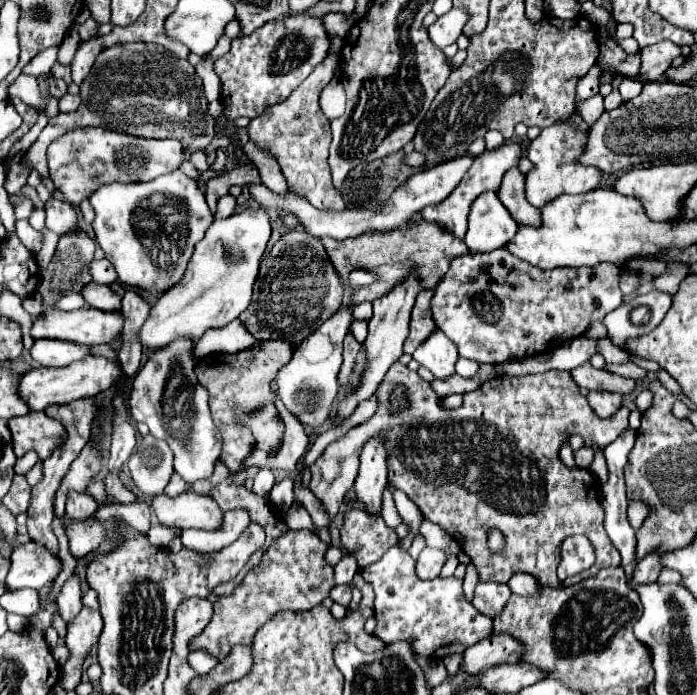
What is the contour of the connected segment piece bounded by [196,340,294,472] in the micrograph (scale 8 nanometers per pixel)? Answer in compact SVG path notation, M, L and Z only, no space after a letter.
M266 340L260 346L242 350L238 354L212 354L196 362L198 380L210 392L210 412L214 424L220 428L224 446L222 446L222 462L230 472L242 466L242 460L254 450L254 436L250 428L238 422L240 416L254 414L264 408L266 402L274 402L276 396L270 388L278 368L290 360L294 352L294 344L286 340Z

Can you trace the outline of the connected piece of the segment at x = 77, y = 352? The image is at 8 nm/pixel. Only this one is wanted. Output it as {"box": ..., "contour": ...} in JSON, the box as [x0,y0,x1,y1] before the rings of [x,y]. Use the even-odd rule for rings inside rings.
{"box":[30,338,90,368],"contour":[[[44,338],[40,342],[34,342],[34,346],[30,350],[32,358],[40,366],[62,368],[66,364],[72,364],[74,360],[82,360],[82,356],[90,356],[90,346],[70,344],[70,342],[62,342],[62,340],[50,340],[50,338]]]}

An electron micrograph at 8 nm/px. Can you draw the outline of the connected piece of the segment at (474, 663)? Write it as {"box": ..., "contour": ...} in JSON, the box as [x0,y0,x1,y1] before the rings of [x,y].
{"box":[462,634,524,674],"contour":[[[490,634],[486,638],[482,638],[480,642],[476,642],[474,646],[466,648],[464,652],[464,660],[462,660],[462,670],[466,670],[468,674],[480,674],[492,666],[504,664],[504,662],[518,662],[518,658],[522,656],[524,648],[522,644],[506,634]]]}

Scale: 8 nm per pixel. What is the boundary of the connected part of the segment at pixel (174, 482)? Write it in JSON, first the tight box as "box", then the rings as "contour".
{"box":[166,472,186,498],"contour":[[[174,472],[174,476],[172,476],[172,480],[170,480],[170,484],[166,486],[166,496],[170,496],[170,498],[176,498],[178,494],[182,494],[182,492],[186,492],[186,482]]]}

